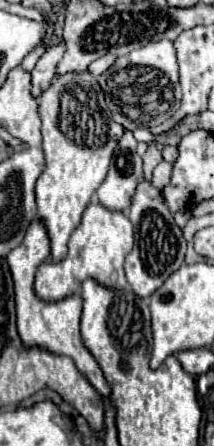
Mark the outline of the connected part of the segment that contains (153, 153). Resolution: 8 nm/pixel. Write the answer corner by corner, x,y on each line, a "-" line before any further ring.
148,142
148,150
144,154
144,178
152,178
152,170
158,162
162,162
162,152
156,142

